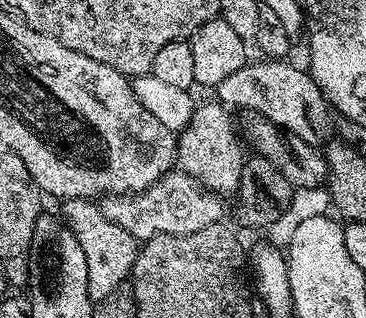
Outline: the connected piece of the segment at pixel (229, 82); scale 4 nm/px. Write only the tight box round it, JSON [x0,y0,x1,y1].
[213,61,335,144]

